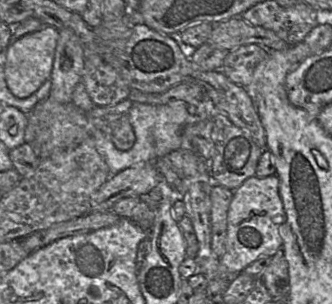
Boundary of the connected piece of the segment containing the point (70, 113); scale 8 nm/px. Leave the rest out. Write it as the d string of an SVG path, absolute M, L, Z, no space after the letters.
M47 97L39 101L27 114L28 121L24 140L25 143L32 147L35 154L40 159L43 159L56 151L75 148L84 140L92 137L95 131L101 131L118 150L126 151L135 142L135 134L129 122L129 110L131 106L132 102L126 99L112 106L95 106L89 111L84 111L73 102L59 103Z

